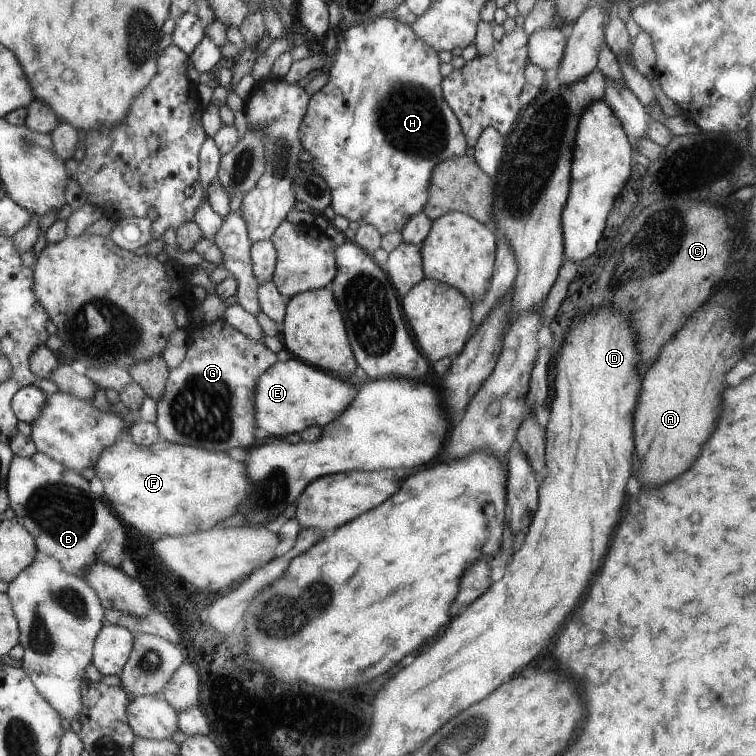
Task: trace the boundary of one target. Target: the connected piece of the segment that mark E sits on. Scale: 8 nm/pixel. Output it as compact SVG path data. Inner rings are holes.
M291 356L287 361L276 362L261 374L255 394L257 423L275 438L302 433L309 426L324 428L349 409L358 391L356 384L350 384L348 388L348 380L344 382L340 377L330 376L329 372Z

